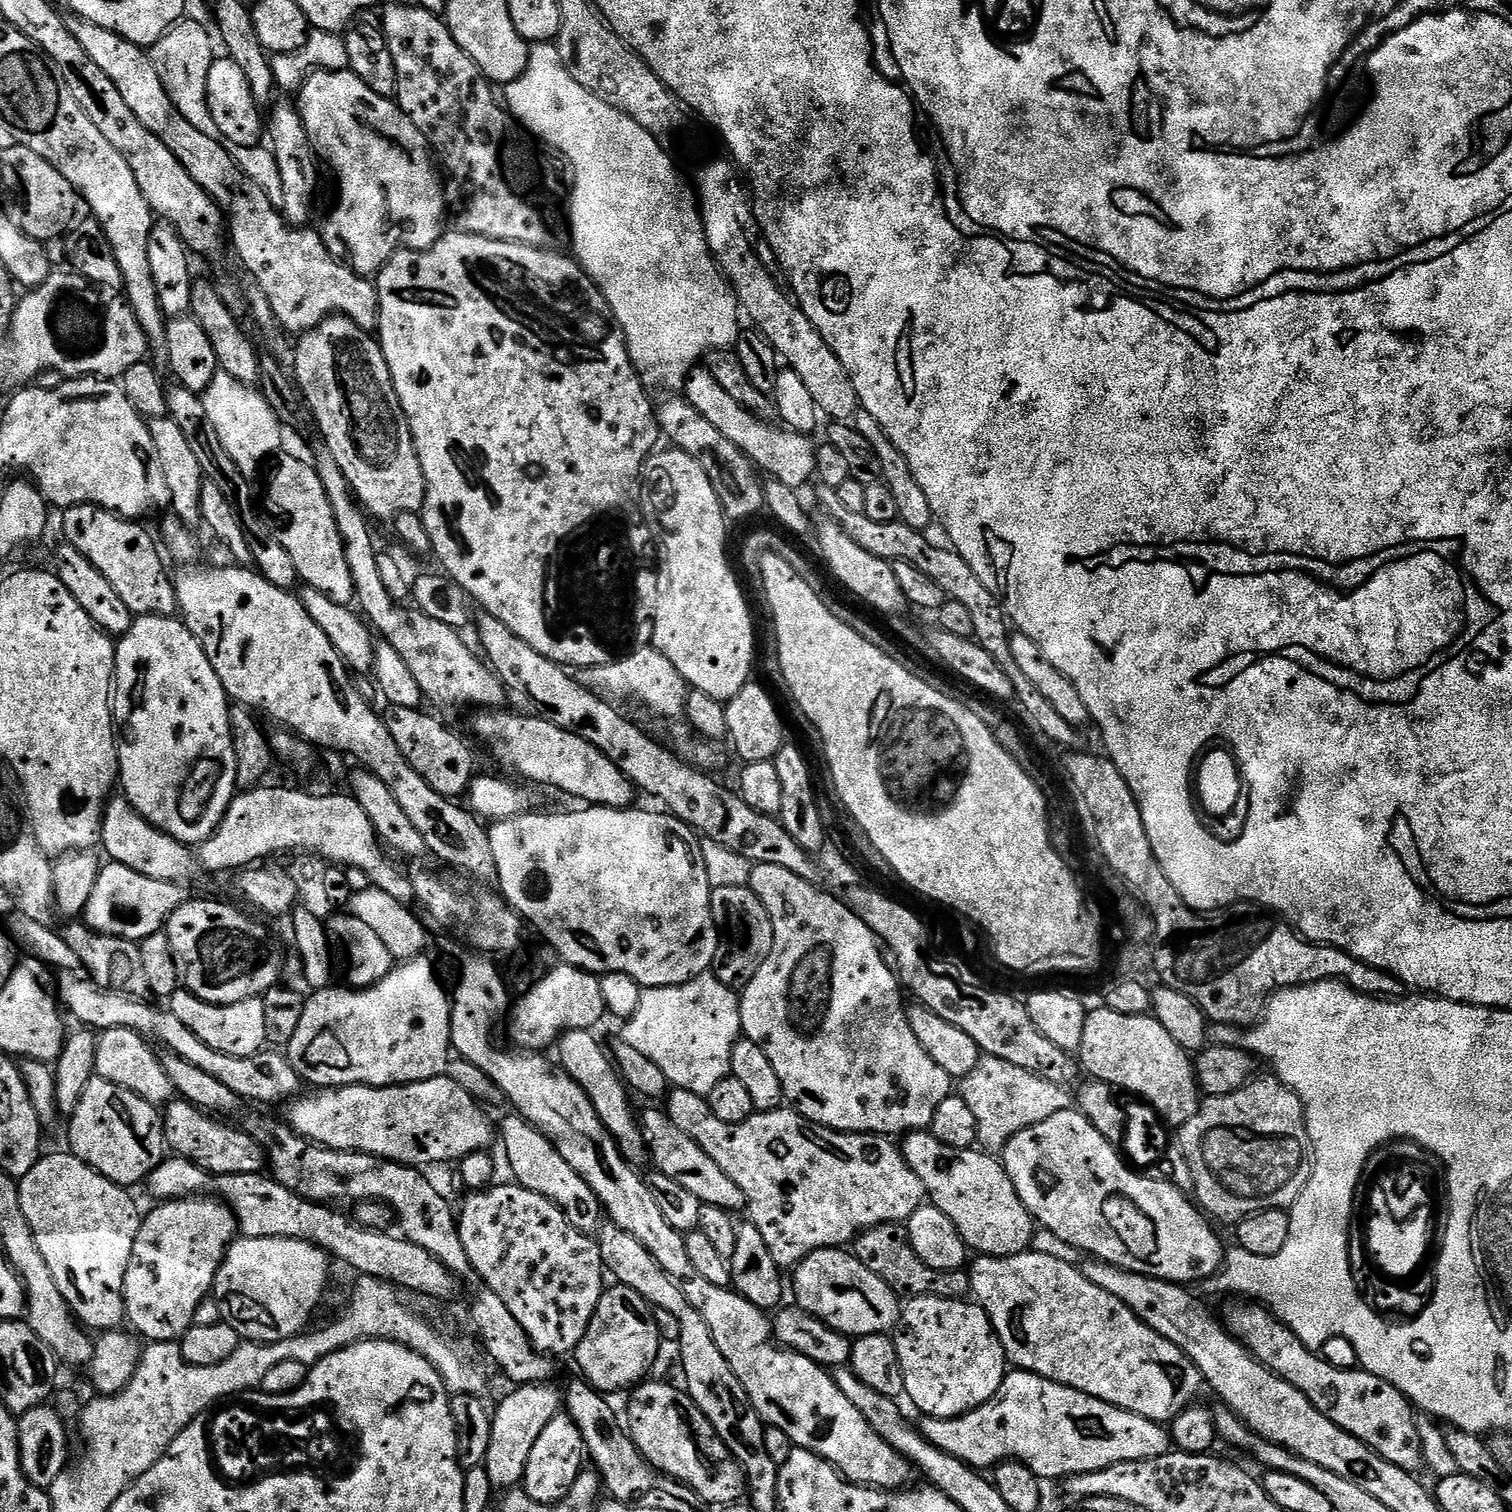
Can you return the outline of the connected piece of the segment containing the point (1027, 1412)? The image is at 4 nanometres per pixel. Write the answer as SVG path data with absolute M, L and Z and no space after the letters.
M1019 1370L1009 1371L996 1393L965 1416L929 1416L921 1421L920 1433L931 1444L971 1468L992 1470L1001 1462L1019 1462L1044 1482L1097 1472L1118 1462L1154 1458L1173 1447L1163 1423Z

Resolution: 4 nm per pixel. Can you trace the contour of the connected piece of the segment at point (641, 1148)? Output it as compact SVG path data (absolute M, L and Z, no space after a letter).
M586 1028L565 1032L554 1048L554 1051L560 1055L559 1067L571 1080L578 1082L578 1086L582 1086L602 1126L606 1126L606 1130L614 1138L625 1160L633 1166L641 1166L640 1164L644 1163L647 1165L650 1157L648 1148L644 1144L644 1135L638 1123L637 1113L635 1111L632 1113L633 1097L624 1081L620 1079L620 1073L617 1072L616 1065L606 1051L605 1045L604 1048L600 1045L596 1034L595 1031Z

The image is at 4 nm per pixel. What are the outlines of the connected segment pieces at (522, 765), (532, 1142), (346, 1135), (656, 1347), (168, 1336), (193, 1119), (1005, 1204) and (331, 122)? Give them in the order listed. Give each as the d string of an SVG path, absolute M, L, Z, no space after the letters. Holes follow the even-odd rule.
M484 710L473 722L472 728L476 736L492 748L492 756L504 768L533 780L536 784L545 784L548 788L557 788L568 796L577 796L585 805L601 808L633 807L634 789L632 783L598 750L598 746L590 746L578 734L570 734L554 722L544 719L539 714L532 716L515 716L505 710Z
M511 1114L504 1120L504 1129L499 1129L498 1136L504 1139L504 1156L512 1167L515 1183L521 1184L526 1190L534 1190L534 1194L542 1194L542 1198L550 1198L564 1211L564 1216L580 1232L595 1233L602 1224L600 1200L586 1186L586 1182L558 1154L558 1150L544 1135L525 1122L518 1114ZM601 1216L601 1218L600 1218Z
M448 1074L438 1075L417 1084L387 1088L350 1084L331 1090L316 1090L313 1096L301 1095L293 1099L287 1119L298 1135L305 1136L313 1144L321 1144L324 1148L333 1148L339 1152L365 1152L367 1156L377 1156L380 1160L409 1166L448 1164L451 1160L459 1162L470 1154L491 1149L494 1128L492 1132L492 1124L487 1114L476 1105L475 1098L450 1077Z
M616 1282L605 1287L600 1296L594 1318L590 1318L590 1326L582 1342L578 1342L574 1359L580 1367L579 1375L591 1388L613 1394L639 1385L647 1377L644 1375L651 1370L652 1363L659 1358L660 1347L662 1341L652 1305L637 1290Z
M204 1194L187 1196L185 1200L166 1200L157 1203L155 1207L149 1216L147 1213L141 1219L138 1238L134 1238L130 1266L126 1266L124 1310L127 1323L132 1323L145 1341L170 1344L188 1333L193 1325L194 1310L198 1310L198 1302L209 1299L215 1289L216 1275L224 1255L228 1253L228 1247L237 1239L238 1229L232 1209L219 1199Z
M176 1098L163 1109L164 1139L167 1147L177 1156L184 1156L202 1170L214 1176L263 1173L266 1168L266 1153L248 1131L219 1124L219 1119L195 1108L183 1098Z
M928 1130L909 1132L903 1140L904 1160L922 1182L927 1199L938 1210L942 1210L942 1214L946 1214L946 1218L950 1218L954 1226L958 1226L958 1234L962 1234L968 1249L981 1256L1013 1256L1031 1249L1034 1231L1032 1213L1022 1202L1014 1182L1005 1172L1003 1163L995 1155L977 1150L975 1147L951 1148L938 1142L938 1138L934 1138Z
M351 70L313 72L300 88L298 109L305 130L312 128L311 136L316 136L316 140L320 140L320 148L324 148L324 152L328 152L328 155L322 159L323 163L328 168L333 164L336 164L336 168L340 168L340 180L344 180L344 199L334 200L332 217L327 217L326 223L334 234L344 236L344 240L348 240L348 244L352 244L352 252L355 253L356 259L356 265L351 268L352 271L360 273L365 278L371 277L373 274L379 273L380 269L384 267L385 259L397 249L423 250L434 246L440 240L442 235L440 227L443 226L444 220L446 224L446 205L442 184L438 179L438 172L434 167L430 149L424 143L424 135L409 122L408 117L404 115L404 111L400 109L400 105L396 103L395 99L374 94L374 90L370 90L370 86L366 86L366 82L362 82L362 78L358 78Z

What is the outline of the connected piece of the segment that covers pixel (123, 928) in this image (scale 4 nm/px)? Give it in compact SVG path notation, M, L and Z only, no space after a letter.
M108 862L101 867L94 894L90 894L90 902L82 916L97 934L122 936L139 942L157 935L167 925L169 916L184 905L184 891L185 885L158 882L154 878L146 878L146 874L138 874L138 870L130 870L130 866Z

